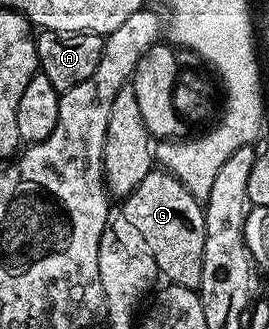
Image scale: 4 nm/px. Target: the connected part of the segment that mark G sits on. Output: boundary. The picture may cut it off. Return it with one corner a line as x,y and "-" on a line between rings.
155,168
123,200
123,213
128,223
136,227
143,236
157,265
158,275
166,283
182,286
188,290
197,290
201,278
206,274
205,248
210,245
207,223
207,210
204,205
177,177
168,170

